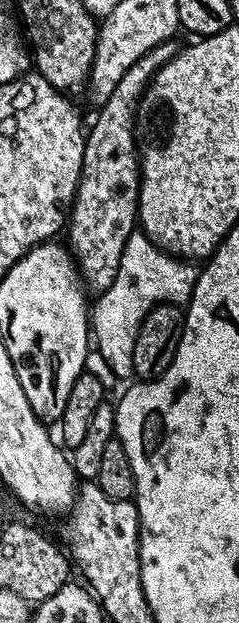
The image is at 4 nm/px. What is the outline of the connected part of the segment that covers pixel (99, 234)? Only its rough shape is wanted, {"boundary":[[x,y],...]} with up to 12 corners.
{"boundary":[[174,41],[144,53],[85,132],[68,250],[107,291],[138,223],[136,112]]}

